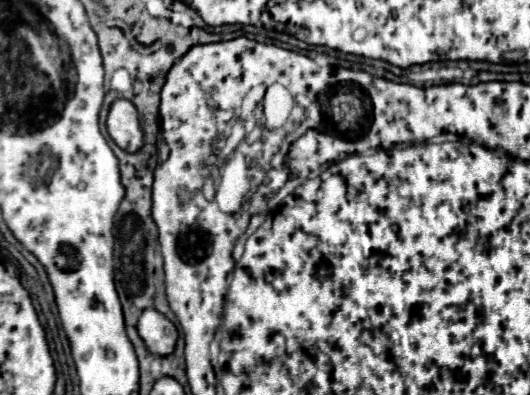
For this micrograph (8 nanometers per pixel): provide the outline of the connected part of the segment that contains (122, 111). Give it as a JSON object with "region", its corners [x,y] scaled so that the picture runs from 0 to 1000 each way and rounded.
{"region":[[[219,253],[208,273],[204,304],[204,339],[208,349],[238,385],[257,385],[272,365],[272,334],[264,324],[260,284],[245,253]]]}

